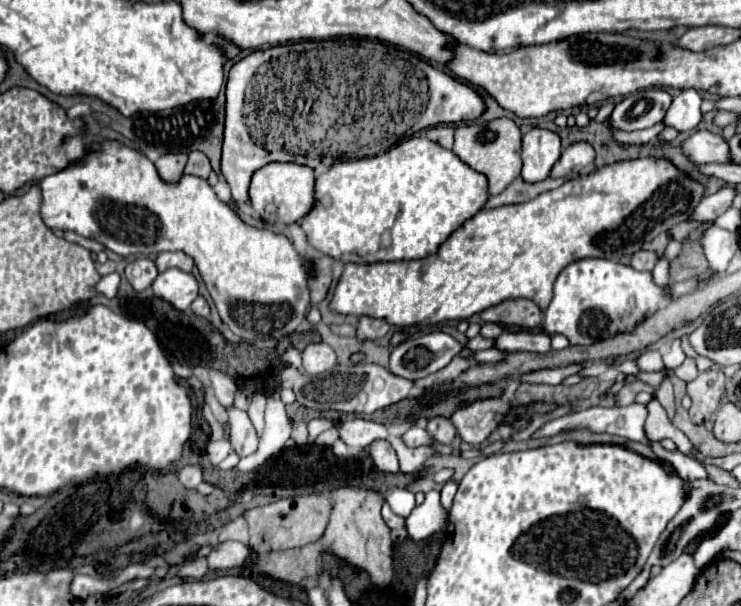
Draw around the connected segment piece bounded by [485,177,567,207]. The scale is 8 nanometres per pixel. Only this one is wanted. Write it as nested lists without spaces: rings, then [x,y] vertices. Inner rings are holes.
[[[521,177],[515,179],[501,195],[493,195],[489,197],[487,205],[485,207],[499,207],[499,205],[511,205],[511,203],[525,203],[525,201],[531,201],[535,199],[537,195],[549,191],[549,189],[555,189],[559,185],[563,185],[567,179],[553,179],[553,177],[547,177],[539,183],[525,183]]]

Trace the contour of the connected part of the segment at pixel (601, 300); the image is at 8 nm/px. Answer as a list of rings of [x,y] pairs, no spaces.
[[[581,259],[559,273],[551,305],[544,313],[543,329],[565,335],[571,345],[591,345],[617,333],[631,333],[659,305],[673,299],[667,289],[669,285],[661,287],[653,281],[651,271],[637,271],[609,259]]]

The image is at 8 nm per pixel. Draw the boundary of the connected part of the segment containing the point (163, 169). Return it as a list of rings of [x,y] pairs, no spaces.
[[[169,153],[163,155],[155,161],[157,173],[161,175],[161,179],[165,179],[167,183],[177,183],[177,179],[181,179],[183,175],[183,167],[187,163],[187,155],[185,153]]]

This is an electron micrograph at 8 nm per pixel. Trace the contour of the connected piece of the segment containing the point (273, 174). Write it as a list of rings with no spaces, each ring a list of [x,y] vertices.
[[[269,163],[255,171],[249,187],[251,207],[269,223],[297,223],[313,209],[315,173],[311,167],[297,163]]]

